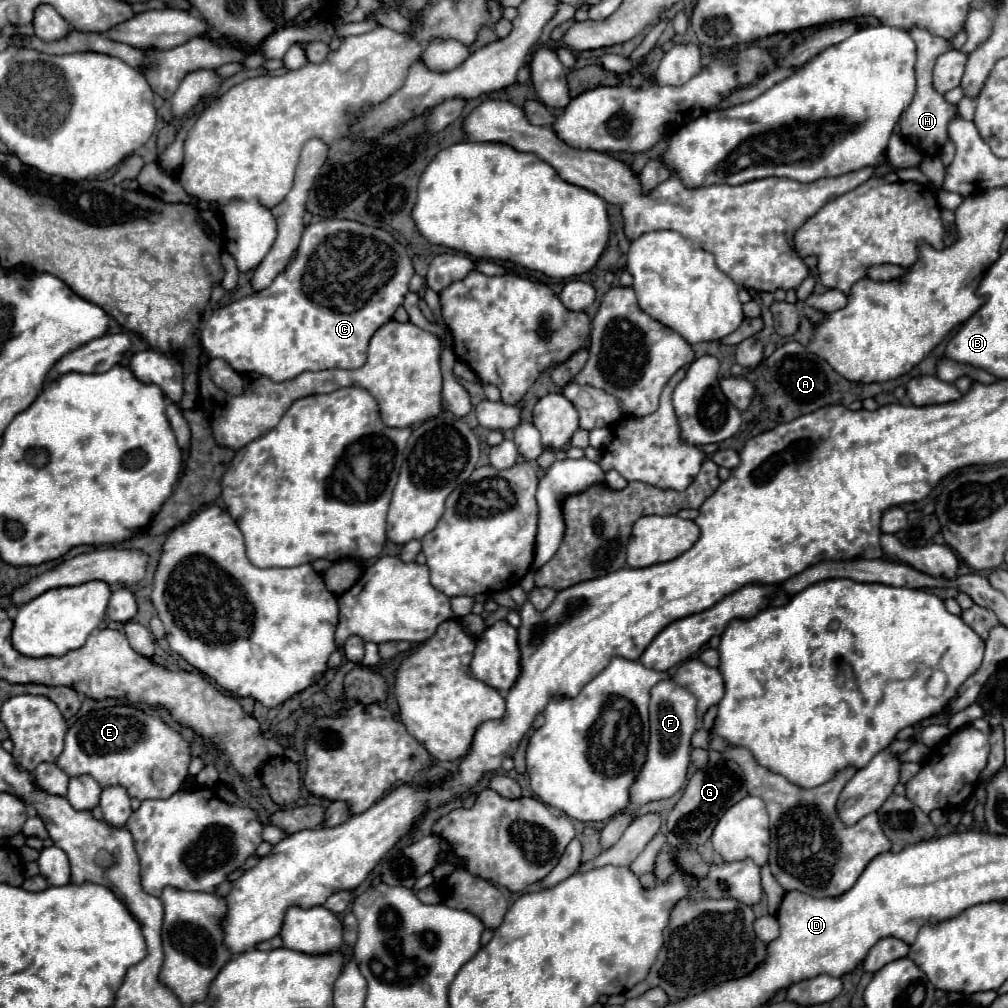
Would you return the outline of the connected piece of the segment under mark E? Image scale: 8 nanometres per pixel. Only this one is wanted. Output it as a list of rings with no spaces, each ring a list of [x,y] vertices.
[[[114,706],[104,710],[94,710],[86,716],[80,716],[68,730],[64,740],[64,750],[58,756],[56,764],[72,778],[88,774],[92,776],[102,788],[120,784],[128,790],[130,798],[148,800],[148,798],[168,798],[174,792],[180,790],[190,764],[190,748],[186,740],[166,726],[158,716],[148,716],[142,710],[136,710],[132,706]]]

